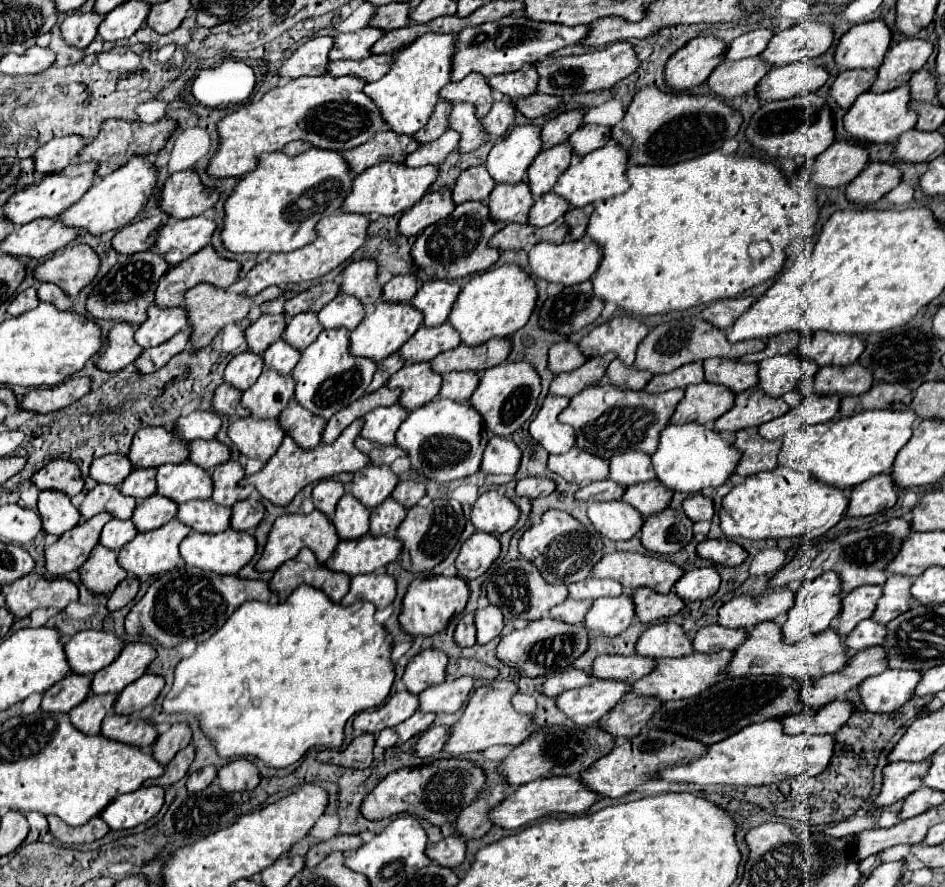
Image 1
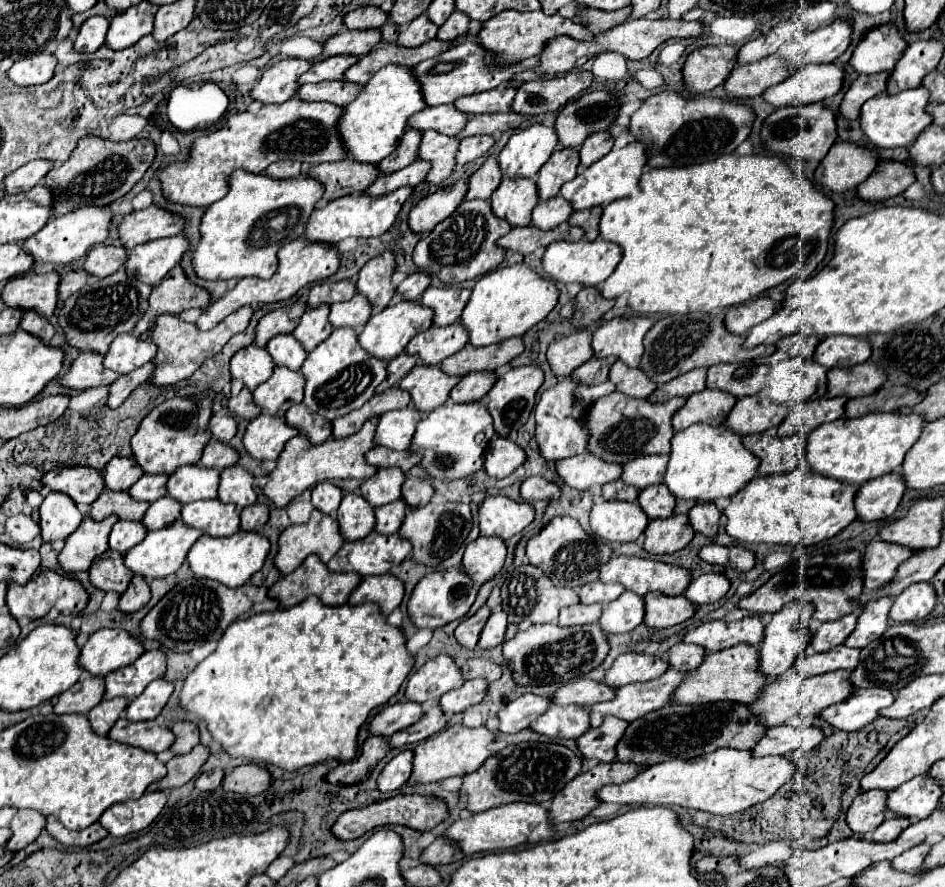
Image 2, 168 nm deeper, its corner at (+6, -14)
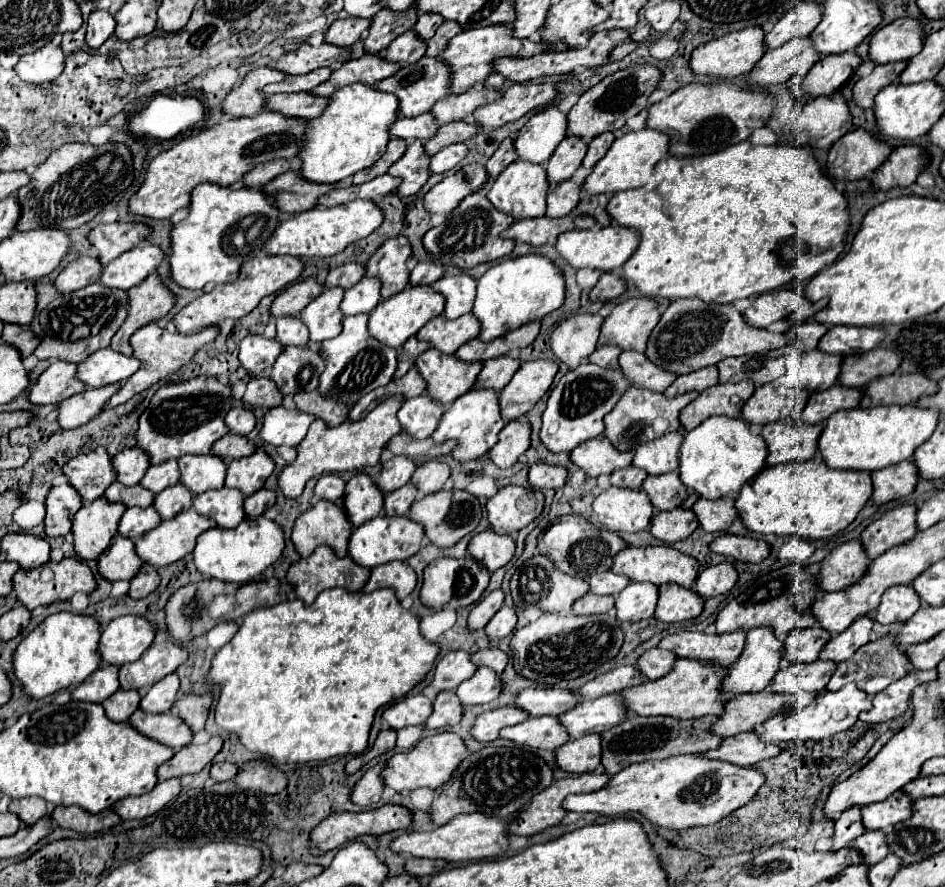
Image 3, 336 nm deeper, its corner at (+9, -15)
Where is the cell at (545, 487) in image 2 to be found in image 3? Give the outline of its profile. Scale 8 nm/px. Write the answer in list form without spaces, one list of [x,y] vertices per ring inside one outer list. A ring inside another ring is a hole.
[[[538,463],[532,465],[528,471],[528,483],[532,489],[560,489],[564,487],[566,481],[566,469],[564,467],[554,467],[548,463]]]

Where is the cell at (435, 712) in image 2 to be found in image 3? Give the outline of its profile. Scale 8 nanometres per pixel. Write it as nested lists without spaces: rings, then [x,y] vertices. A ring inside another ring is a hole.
[[[444,691],[436,695],[432,715],[426,719],[424,729],[440,729],[440,727],[456,725],[460,717],[462,717],[462,705],[456,699],[454,691]]]

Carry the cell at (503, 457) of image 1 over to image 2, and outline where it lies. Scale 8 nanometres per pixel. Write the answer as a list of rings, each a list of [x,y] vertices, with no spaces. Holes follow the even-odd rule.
[[[495,436],[485,452],[485,470],[493,478],[505,478],[527,460],[527,454],[509,436]]]

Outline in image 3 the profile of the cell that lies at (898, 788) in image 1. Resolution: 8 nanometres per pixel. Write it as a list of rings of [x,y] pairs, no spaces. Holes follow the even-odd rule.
[[[860,805],[856,807],[850,807],[848,811],[842,811],[840,817],[836,819],[834,823],[834,845],[832,849],[842,849],[842,847],[848,847],[856,837],[860,837],[866,827],[860,819]]]

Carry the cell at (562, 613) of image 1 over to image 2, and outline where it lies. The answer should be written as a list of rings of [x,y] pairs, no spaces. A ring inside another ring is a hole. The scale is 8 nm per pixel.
[[[575,604],[575,606],[567,606],[567,608],[561,610],[559,624],[561,626],[589,624],[589,622],[597,622],[599,620],[599,614],[603,614],[603,606],[599,606],[599,604],[591,604],[591,606]]]

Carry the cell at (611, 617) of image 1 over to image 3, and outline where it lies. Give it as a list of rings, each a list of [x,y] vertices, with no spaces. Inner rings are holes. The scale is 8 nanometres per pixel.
[[[630,583],[616,597],[616,619],[620,623],[650,619],[656,607],[656,591],[658,587],[652,587],[652,583]]]

